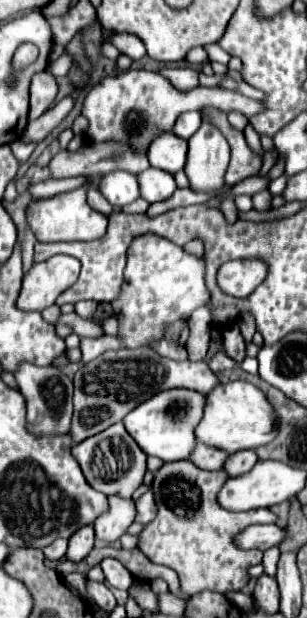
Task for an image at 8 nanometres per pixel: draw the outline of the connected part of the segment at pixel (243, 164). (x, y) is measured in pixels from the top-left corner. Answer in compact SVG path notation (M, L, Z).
M206 108L202 110L202 114L210 112L210 116L218 118L216 124L220 128L220 132L224 134L224 138L228 140L230 144L230 150L232 150L232 156L230 156L230 164L228 164L228 170L226 170L226 184L228 186L234 186L250 176L256 176L262 168L262 160L248 148L246 140L244 140L244 134L238 132L236 128L232 128L226 120L226 114L220 112L220 110L214 110L214 108Z

